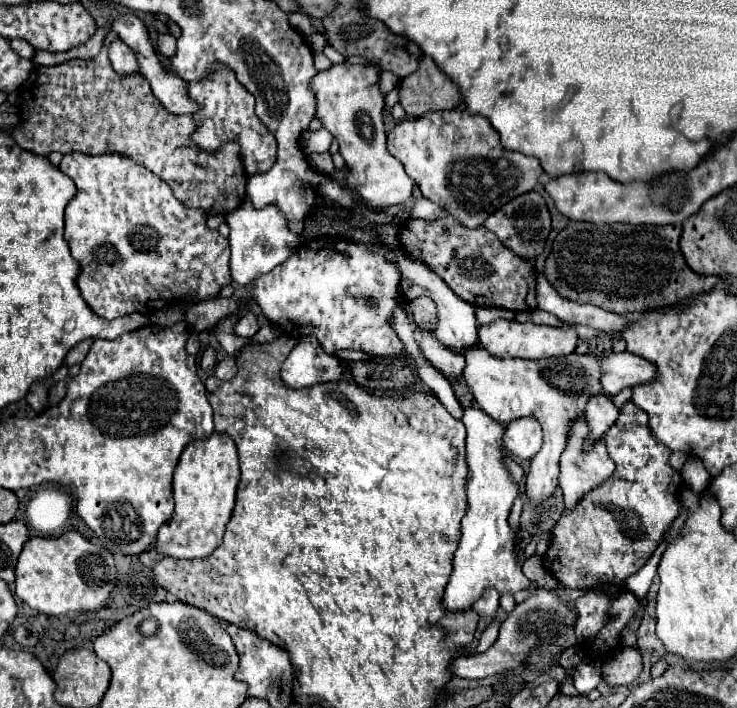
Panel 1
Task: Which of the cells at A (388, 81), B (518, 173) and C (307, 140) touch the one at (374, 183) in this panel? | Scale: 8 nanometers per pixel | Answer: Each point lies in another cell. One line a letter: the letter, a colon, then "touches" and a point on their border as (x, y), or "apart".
A: touches (379, 83)
B: touches (398, 160)
C: touches (329, 131)

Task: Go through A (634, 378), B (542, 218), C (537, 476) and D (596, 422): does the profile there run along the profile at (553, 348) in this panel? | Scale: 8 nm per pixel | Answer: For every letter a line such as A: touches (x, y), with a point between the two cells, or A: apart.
A: apart
B: apart
C: touches (519, 356)
D: apart

